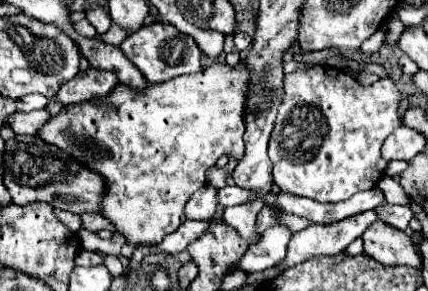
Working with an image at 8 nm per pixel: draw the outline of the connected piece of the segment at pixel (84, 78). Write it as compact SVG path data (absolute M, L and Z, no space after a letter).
M89 67L87 71L75 75L75 79L67 81L55 93L55 99L61 101L63 105L81 103L81 101L87 101L87 99L93 99L93 97L107 95L115 85L117 85L117 75L113 71Z

